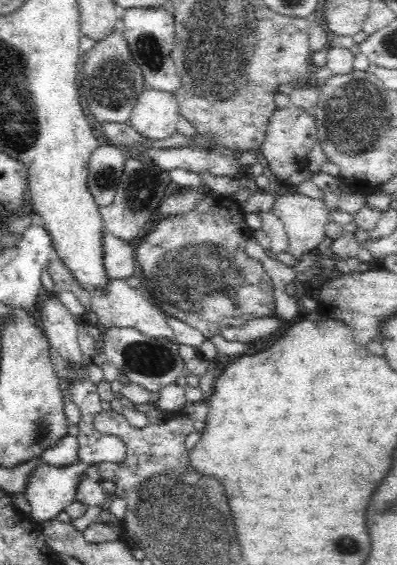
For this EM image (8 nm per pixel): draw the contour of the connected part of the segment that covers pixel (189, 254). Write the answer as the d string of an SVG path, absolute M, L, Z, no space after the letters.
M210 191L197 198L195 207L161 219L155 229L146 234L134 249L138 273L147 279L153 301L168 317L183 321L199 329L207 338L219 335L227 325L241 325L245 321L275 314L275 283L263 264L249 256L245 249L252 231L246 223L246 213L240 204L227 196Z

